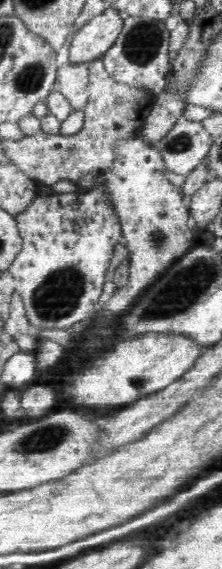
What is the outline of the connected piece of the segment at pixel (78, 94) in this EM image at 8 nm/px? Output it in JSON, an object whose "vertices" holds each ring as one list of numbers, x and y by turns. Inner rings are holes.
{"vertices":[[89,62,60,67,57,83,74,110,83,108,88,102]]}

